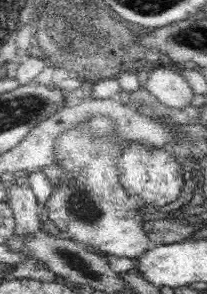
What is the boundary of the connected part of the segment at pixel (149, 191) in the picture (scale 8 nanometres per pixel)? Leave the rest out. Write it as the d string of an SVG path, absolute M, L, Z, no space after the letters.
M130 146L128 150L124 150L124 156L118 167L120 167L122 183L128 187L128 191L139 193L148 203L156 207L174 203L180 197L182 189L188 184L182 163L172 158L166 148L151 150L145 146Z

